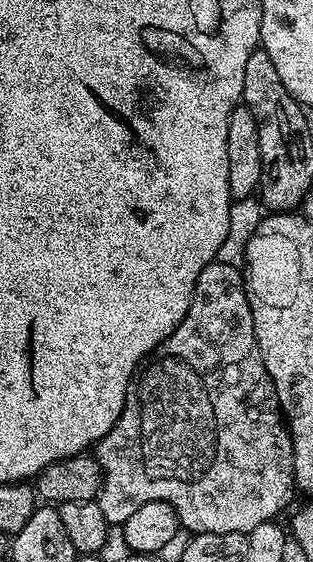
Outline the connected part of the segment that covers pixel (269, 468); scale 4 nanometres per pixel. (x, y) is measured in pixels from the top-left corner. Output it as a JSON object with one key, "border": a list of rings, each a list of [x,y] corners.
{"border":[[[215,260],[200,272],[200,280],[196,280],[196,292],[192,296],[192,304],[180,320],[178,327],[154,349],[153,354],[145,359],[144,365],[135,373],[132,379],[132,389],[126,393],[126,403],[120,412],[120,420],[116,420],[114,427],[104,435],[93,447],[93,457],[98,459],[103,472],[102,489],[97,496],[100,512],[104,512],[107,522],[121,524],[149,502],[167,502],[176,512],[179,527],[191,535],[211,534],[212,532],[236,532],[249,534],[256,524],[275,521],[278,513],[293,500],[296,495],[294,484],[294,442],[290,438],[290,431],[284,421],[282,407],[278,404],[274,382],[268,376],[268,368],[264,368],[262,353],[256,340],[254,331],[254,317],[252,308],[248,304],[246,295],[246,280],[241,269],[238,270],[230,262]]]}

